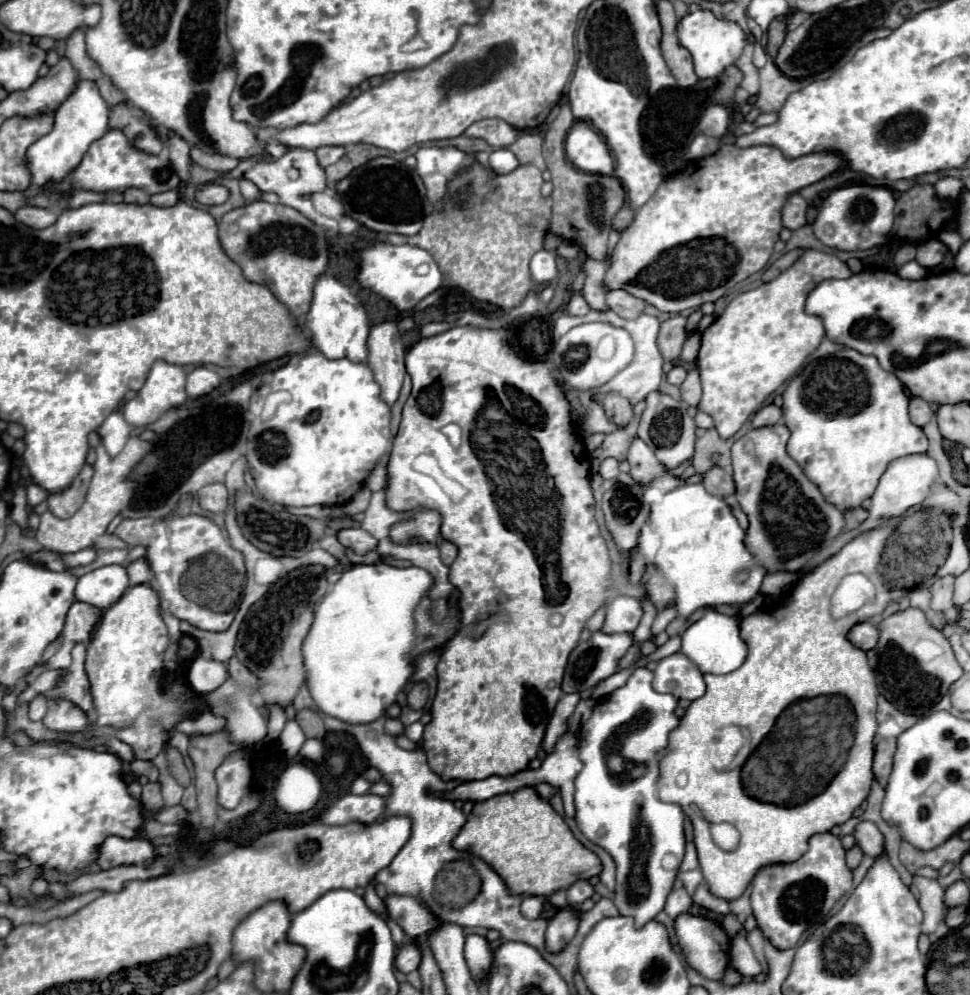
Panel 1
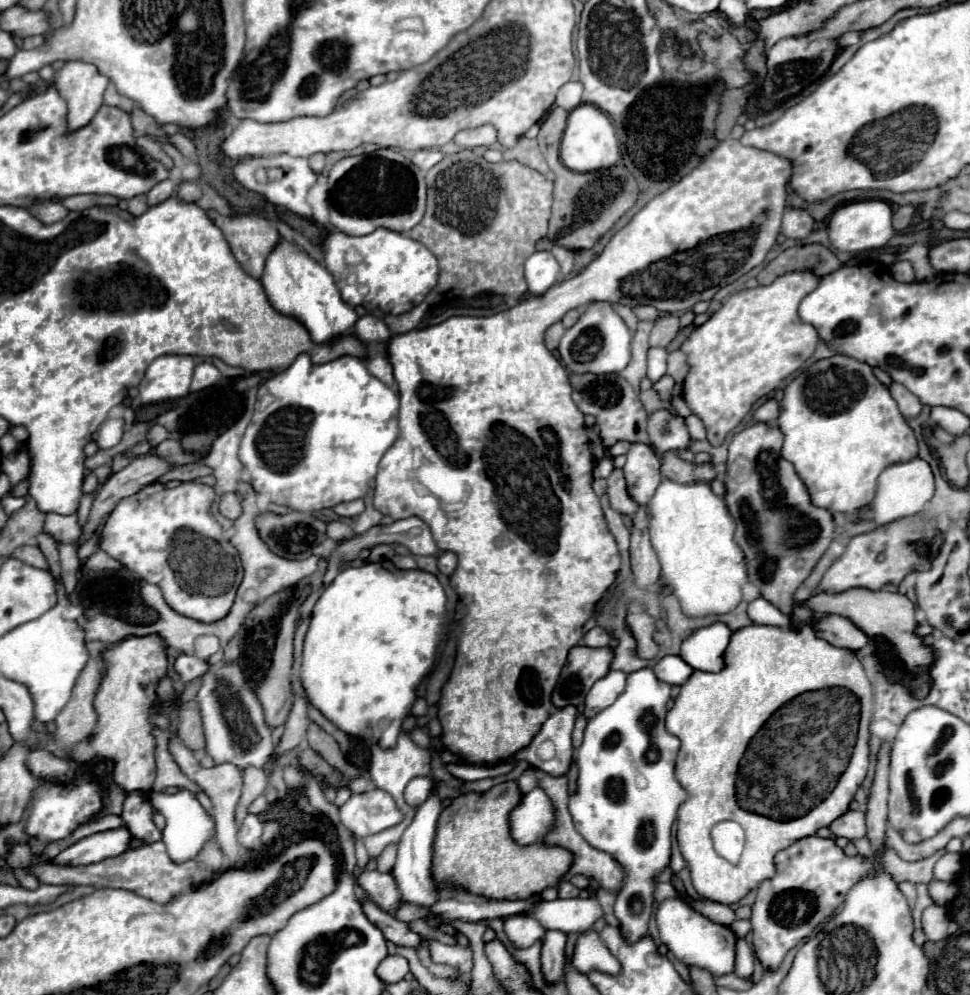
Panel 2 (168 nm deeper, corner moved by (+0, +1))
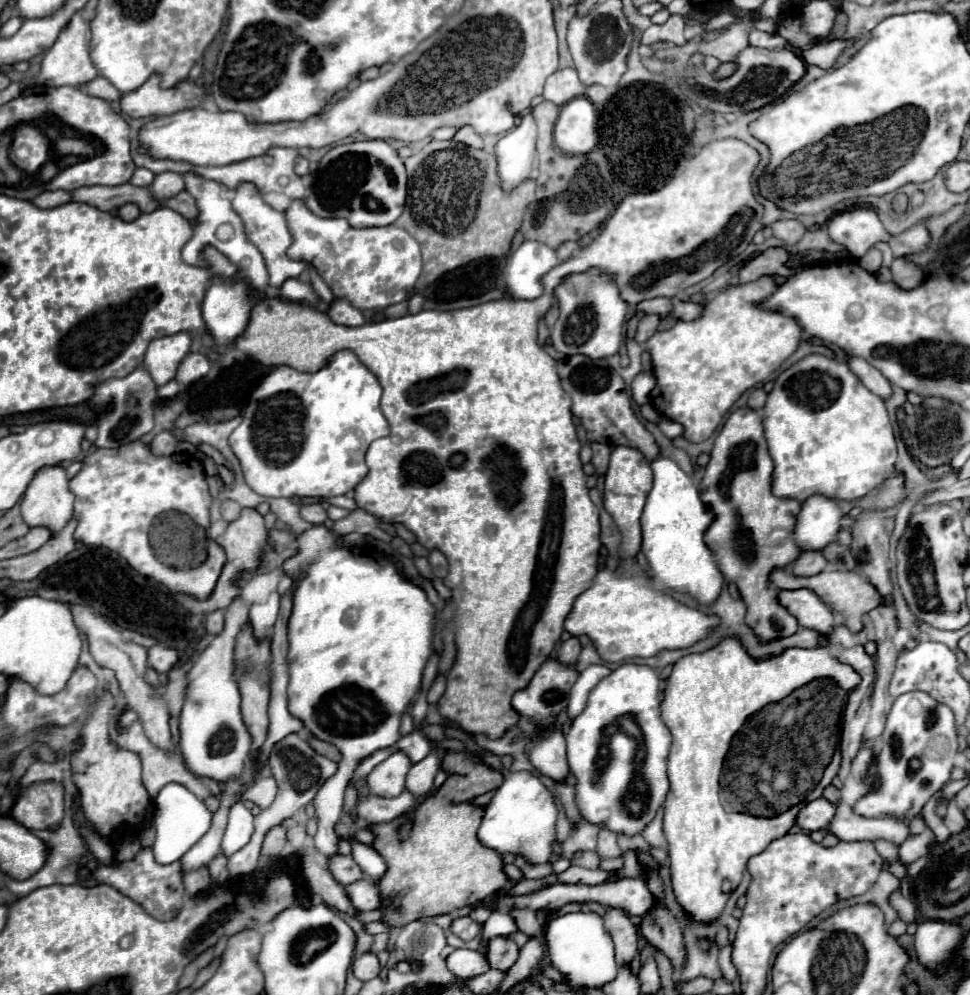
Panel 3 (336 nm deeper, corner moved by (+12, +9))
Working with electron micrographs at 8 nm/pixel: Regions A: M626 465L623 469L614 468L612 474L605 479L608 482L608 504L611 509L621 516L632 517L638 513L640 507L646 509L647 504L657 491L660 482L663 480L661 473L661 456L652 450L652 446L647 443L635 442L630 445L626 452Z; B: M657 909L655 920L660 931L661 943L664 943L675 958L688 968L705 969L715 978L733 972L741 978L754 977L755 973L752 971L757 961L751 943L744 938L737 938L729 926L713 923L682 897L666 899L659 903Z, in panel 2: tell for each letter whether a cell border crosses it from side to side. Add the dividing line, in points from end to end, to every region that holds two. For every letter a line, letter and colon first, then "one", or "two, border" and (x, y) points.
A: two, border (623, 469), (627, 492), (641, 506)
B: two, border (737, 938), (734, 945), (734, 971)

